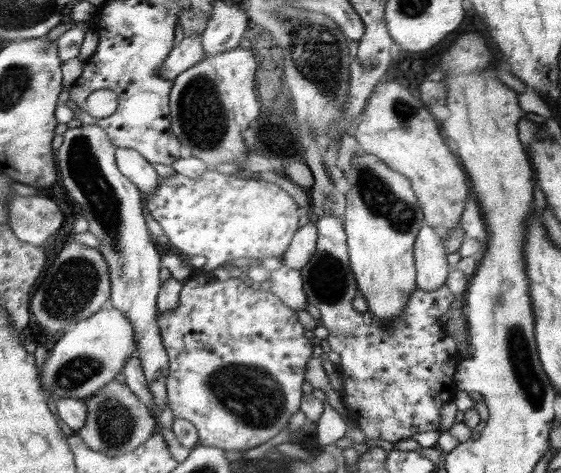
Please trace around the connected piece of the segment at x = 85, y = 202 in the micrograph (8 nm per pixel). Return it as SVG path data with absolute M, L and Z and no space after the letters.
M96 125L80 126L75 129L66 129L63 134L63 143L56 151L57 170L60 172L62 184L66 188L69 198L74 200L78 217L85 218L90 223L88 231L98 238L104 262L108 265L110 276L112 304L114 308L121 310L133 324L136 344L136 353L142 364L144 376L149 393L153 396L155 408L152 408L154 416L158 416L165 408L167 398L166 375L169 370L169 357L166 355L161 332L157 325L157 298L160 291L161 249L150 236L146 227L144 193L129 179L126 178L117 167L115 150L117 148L110 142L105 130Z

